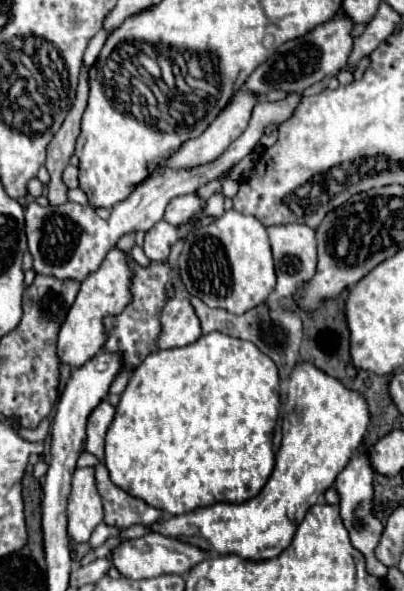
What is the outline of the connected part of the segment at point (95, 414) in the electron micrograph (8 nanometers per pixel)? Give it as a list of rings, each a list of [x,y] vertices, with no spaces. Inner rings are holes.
[[[101,400],[101,404],[91,412],[87,420],[87,442],[85,450],[95,454],[99,460],[103,460],[103,444],[105,444],[105,434],[109,424],[113,422],[115,416],[115,406],[109,404],[107,400]]]

